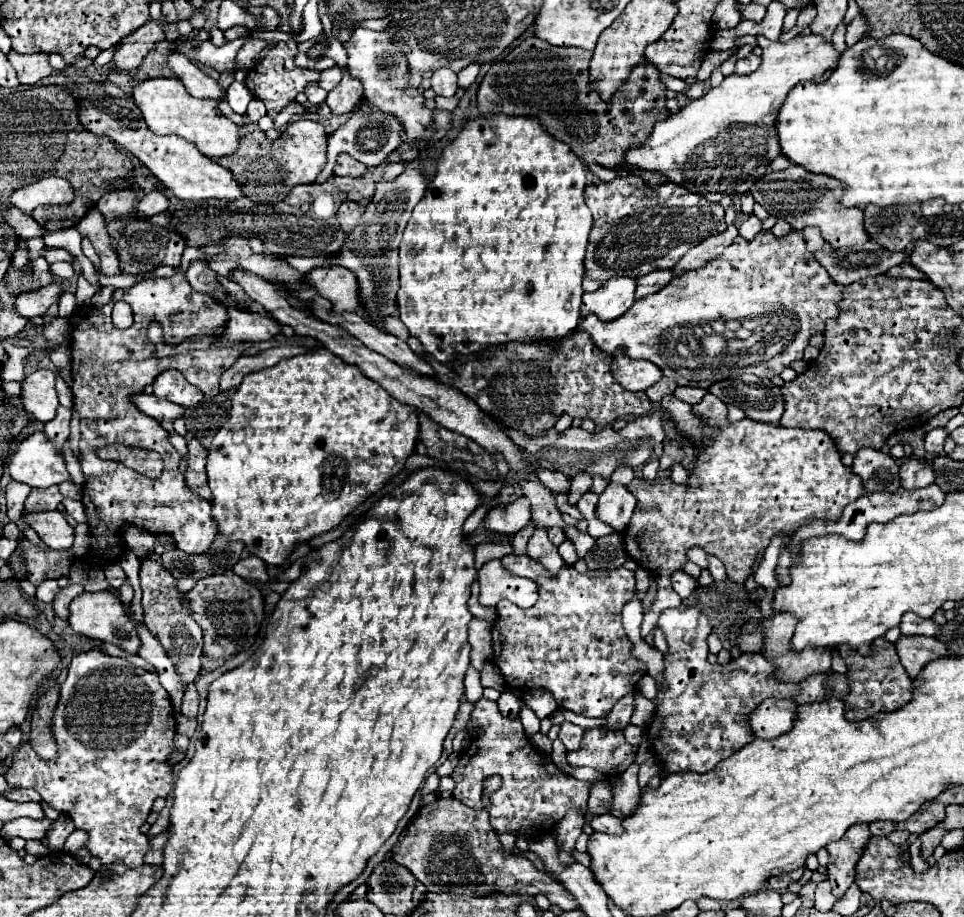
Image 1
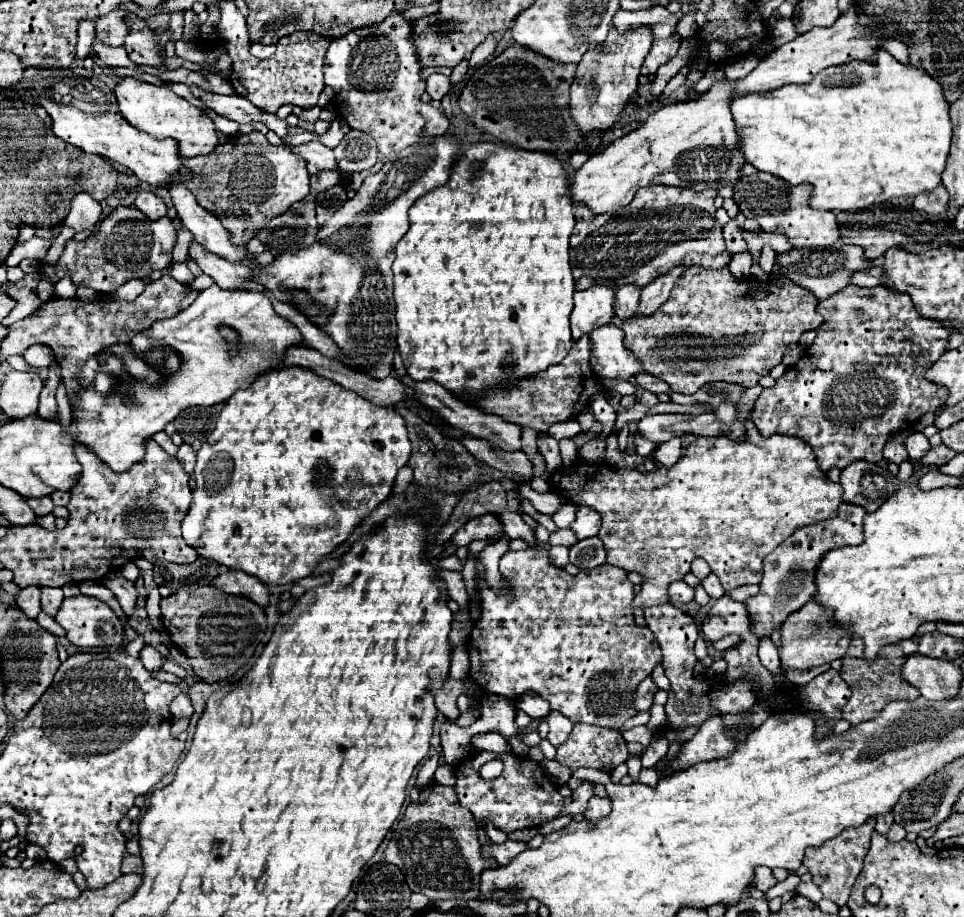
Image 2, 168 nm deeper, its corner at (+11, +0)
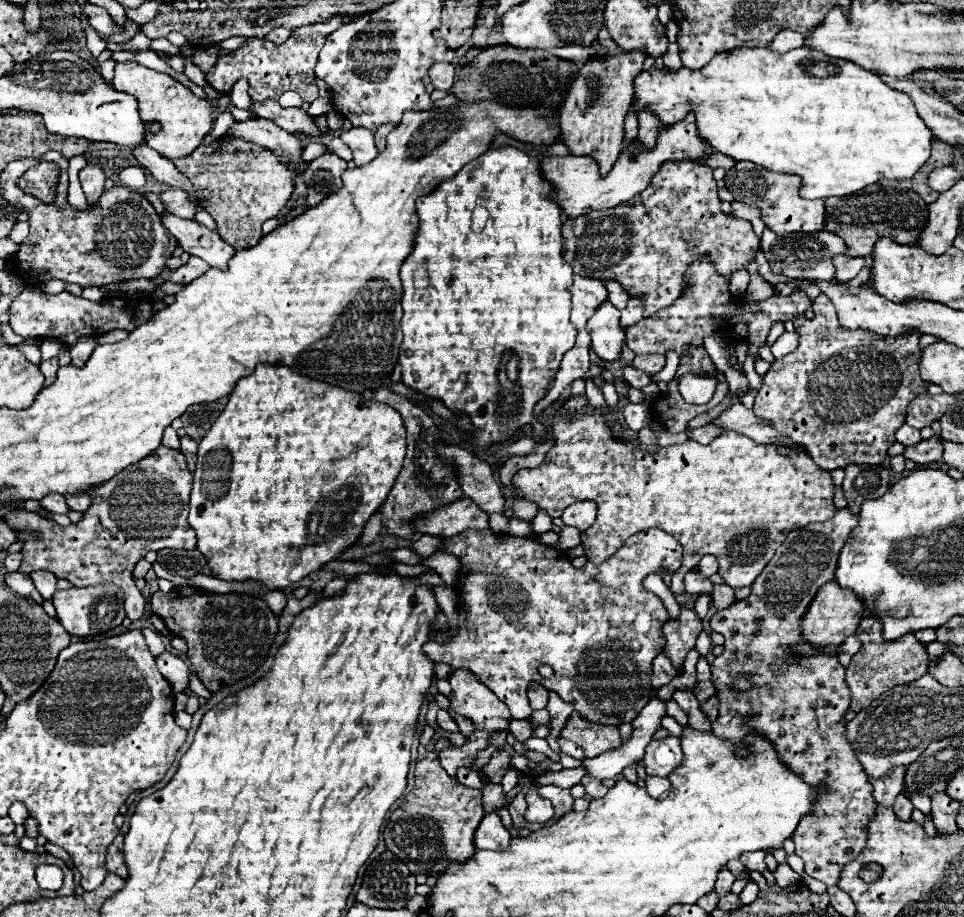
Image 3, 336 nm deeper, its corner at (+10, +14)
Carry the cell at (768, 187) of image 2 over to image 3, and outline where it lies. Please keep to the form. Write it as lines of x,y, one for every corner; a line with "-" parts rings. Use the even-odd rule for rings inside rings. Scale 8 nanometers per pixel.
736,162
736,166
726,172
724,182
726,182
726,188
732,192
734,200
738,200
738,202
742,202
742,204
748,204
748,206
752,206
752,208
758,208
758,210
762,212
764,224
766,224
772,232
776,232
778,236
792,234
792,232
820,232
820,230
824,230
824,220
826,220
824,200
804,200
804,198
798,194
798,190
800,190
800,176
778,174
778,172
760,168
758,164
752,164
752,162

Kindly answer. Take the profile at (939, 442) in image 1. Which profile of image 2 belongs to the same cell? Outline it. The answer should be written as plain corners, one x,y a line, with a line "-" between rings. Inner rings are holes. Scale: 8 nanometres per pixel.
921,432
909,434
909,436
905,438
905,450
907,450
907,454
909,454
911,460
923,458
923,454
927,454
929,448
931,448
931,446
929,446
929,440
927,440

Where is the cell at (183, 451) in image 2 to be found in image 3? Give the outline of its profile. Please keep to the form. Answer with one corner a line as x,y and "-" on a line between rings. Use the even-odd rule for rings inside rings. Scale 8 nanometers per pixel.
182,436
180,438
180,450
182,450
182,454
186,456
186,462
188,462
188,470
194,470
194,466
196,466
196,442
190,438
190,436

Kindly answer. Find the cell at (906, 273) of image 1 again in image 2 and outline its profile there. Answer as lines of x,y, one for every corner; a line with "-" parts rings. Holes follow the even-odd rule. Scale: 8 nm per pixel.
871,266
869,270
861,270
857,274
851,274
851,282
857,286
877,286
877,284
881,284
879,274
883,274
883,268

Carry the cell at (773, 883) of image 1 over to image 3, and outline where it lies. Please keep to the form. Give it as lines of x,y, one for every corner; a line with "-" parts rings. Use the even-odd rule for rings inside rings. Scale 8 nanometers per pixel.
756,850
756,852
744,852
744,856
740,856
740,862
752,872
764,872
766,870
766,862
764,862
766,852

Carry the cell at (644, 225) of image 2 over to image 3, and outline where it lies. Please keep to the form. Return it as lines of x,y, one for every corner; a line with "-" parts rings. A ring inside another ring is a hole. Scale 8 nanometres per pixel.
664,162
660,170
650,180
648,188
636,194
636,202
620,204
608,210
596,210
588,216
578,216
576,220
566,220
562,226
564,236
564,258
574,268
574,274
598,278
598,280
616,280
620,282
630,296
642,296
646,304
644,316
654,316
660,308
670,306
684,290
684,272
692,260
708,256
716,270
730,278
738,268
746,268
748,262
756,256
760,248
760,238
752,232
752,226
746,220
738,220
720,210
718,186
712,176
712,168
706,164
694,162

